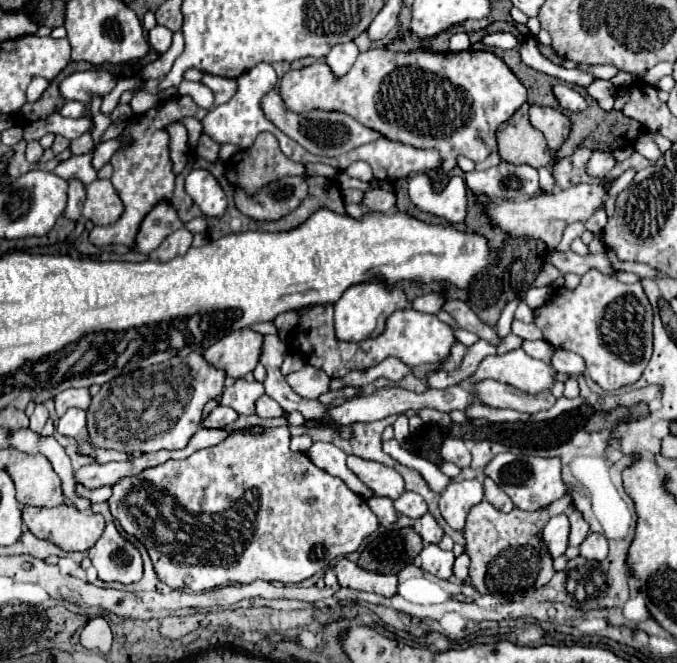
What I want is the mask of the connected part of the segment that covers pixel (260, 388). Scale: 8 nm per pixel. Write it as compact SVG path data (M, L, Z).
M236 379L234 385L224 389L222 405L232 407L236 413L252 415L254 413L254 401L260 395L264 395L264 383L260 383L260 381L248 383L246 379Z

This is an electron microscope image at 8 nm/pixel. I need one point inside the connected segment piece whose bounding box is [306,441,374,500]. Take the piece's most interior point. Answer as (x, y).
(326, 456)

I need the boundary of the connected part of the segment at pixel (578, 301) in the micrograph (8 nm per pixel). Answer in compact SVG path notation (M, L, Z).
M590 269L588 273L584 273L576 289L560 287L544 305L534 309L534 323L542 331L544 339L552 343L552 347L578 353L586 363L590 379L604 391L616 391L620 387L636 383L652 355L652 307L642 291L642 285L620 283L600 273L598 269Z

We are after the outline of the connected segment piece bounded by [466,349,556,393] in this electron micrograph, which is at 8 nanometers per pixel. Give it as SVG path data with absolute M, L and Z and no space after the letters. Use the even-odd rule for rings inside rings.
M514 349L504 355L486 357L466 383L472 385L480 379L496 379L514 385L520 391L536 393L548 391L556 383L556 369L550 363L532 359L522 349Z

